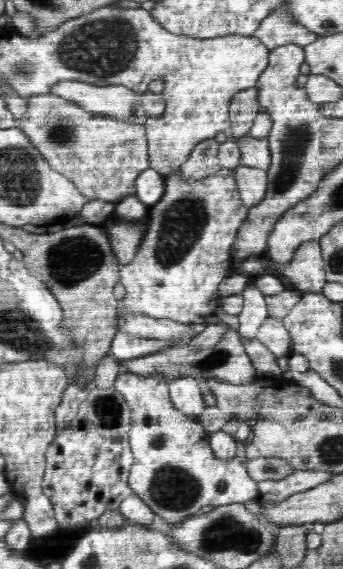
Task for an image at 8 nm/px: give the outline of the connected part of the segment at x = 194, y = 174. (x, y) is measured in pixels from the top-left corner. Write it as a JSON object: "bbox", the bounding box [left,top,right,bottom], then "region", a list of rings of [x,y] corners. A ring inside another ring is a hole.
{"bbox":[179,137,222,179],"region":[[[213,137],[199,141],[191,151],[189,158],[180,166],[179,169],[182,171],[182,174],[188,179],[204,179],[216,173],[222,167],[218,157],[219,145]]]}

